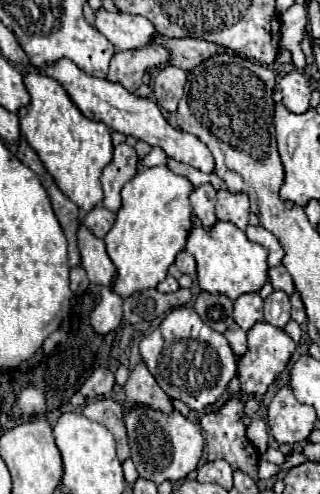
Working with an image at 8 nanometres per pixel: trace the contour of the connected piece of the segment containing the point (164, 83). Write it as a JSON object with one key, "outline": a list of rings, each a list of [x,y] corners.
{"outline":[[[168,64],[158,72],[158,76],[152,82],[152,92],[156,96],[156,102],[168,112],[176,112],[178,102],[184,94],[184,84],[186,84],[186,72]]]}

